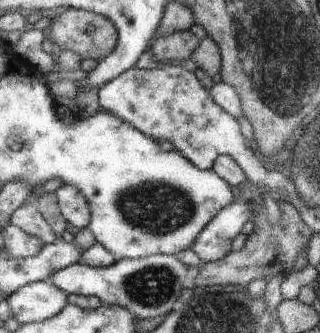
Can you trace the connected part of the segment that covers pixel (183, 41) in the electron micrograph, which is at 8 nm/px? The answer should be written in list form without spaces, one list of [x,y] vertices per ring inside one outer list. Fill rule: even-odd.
[[[191,31],[175,32],[170,36],[159,34],[151,53],[160,64],[184,64],[192,58],[201,42],[202,38]]]

